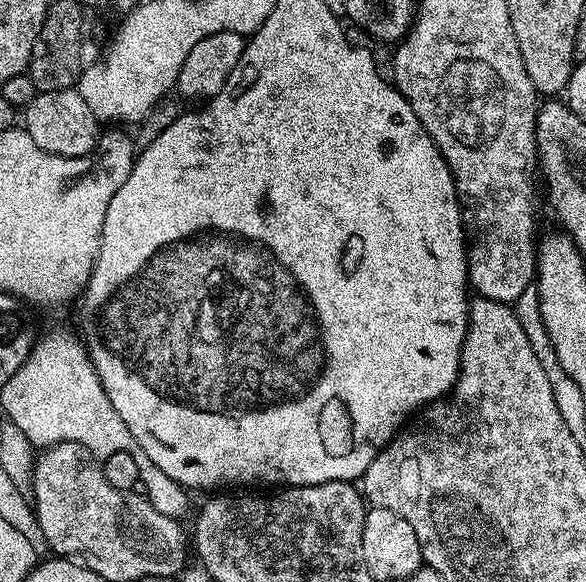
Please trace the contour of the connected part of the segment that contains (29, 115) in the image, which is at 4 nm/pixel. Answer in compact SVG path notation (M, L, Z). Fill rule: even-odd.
M76 88L66 90L54 90L53 92L37 92L32 101L22 109L22 127L25 132L34 138L34 142L42 150L46 150L55 156L86 156L96 147L102 128L96 119L96 115L86 106L82 94Z

